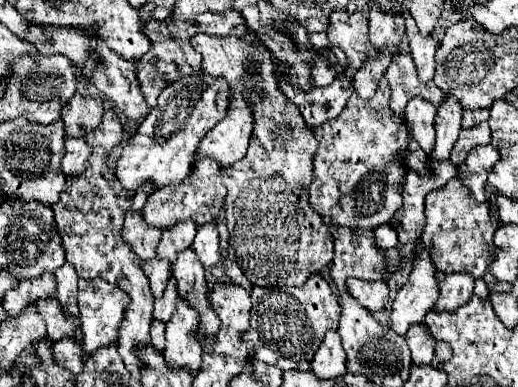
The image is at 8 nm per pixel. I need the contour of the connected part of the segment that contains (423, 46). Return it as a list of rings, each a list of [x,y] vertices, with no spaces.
[[[404,16],[406,20],[406,34],[410,40],[410,54],[414,58],[418,78],[428,84],[434,76],[434,52],[438,50],[438,40],[434,36],[422,36],[416,28],[416,22],[412,16]]]

